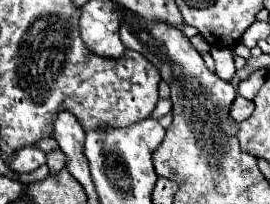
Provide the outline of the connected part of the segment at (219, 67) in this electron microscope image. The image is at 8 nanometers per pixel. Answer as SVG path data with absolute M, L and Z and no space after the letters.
M216 46L216 48L210 50L210 54L212 54L214 62L216 62L216 74L220 78L224 78L224 80L232 80L234 72L236 72L234 60L232 60L232 52L226 46L222 46L222 48Z

